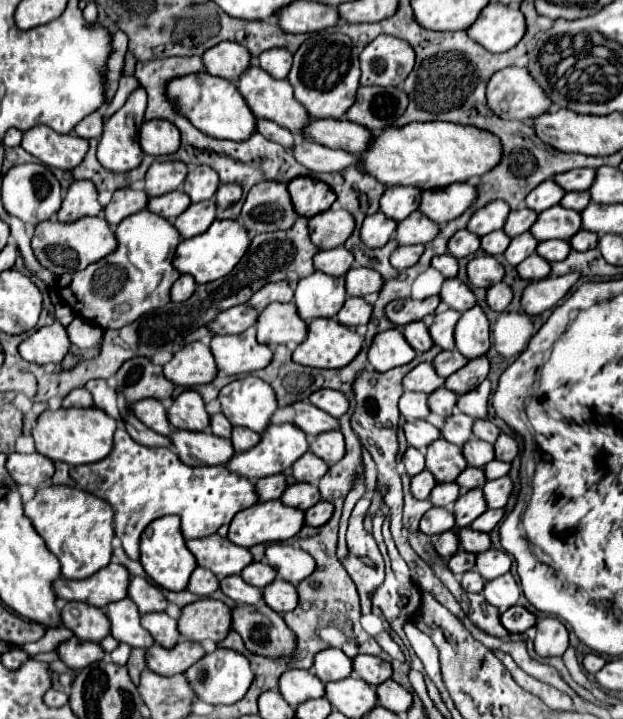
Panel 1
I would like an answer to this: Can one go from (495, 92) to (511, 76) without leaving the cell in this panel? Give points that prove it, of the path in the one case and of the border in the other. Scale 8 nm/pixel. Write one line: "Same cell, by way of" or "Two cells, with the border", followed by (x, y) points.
Same cell, by way of (507, 86)

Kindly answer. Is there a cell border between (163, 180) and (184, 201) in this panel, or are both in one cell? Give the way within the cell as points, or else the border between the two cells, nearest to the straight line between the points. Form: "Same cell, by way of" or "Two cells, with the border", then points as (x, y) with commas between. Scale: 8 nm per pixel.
Two cells, with the border (149, 198), (160, 197), (160, 195), (165, 195), (166, 193), (171, 193), (172, 191), (181, 188)

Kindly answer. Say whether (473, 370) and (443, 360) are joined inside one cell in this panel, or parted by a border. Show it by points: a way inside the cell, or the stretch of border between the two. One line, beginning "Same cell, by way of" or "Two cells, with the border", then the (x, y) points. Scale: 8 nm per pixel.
Two cells, with the border (445, 378), (452, 375), (452, 373), (459, 371), (462, 367), (464, 367), (464, 365), (466, 365), (466, 363), (468, 363), (469, 360)

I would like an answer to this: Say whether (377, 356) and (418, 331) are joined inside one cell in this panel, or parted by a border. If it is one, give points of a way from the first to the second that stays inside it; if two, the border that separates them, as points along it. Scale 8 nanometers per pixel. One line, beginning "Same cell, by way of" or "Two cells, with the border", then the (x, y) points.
Two cells, with the border (401, 328), (402, 333), (406, 338), (406, 341), (410, 344), (410, 347), (412, 347), (412, 349), (416, 351), (417, 354)

